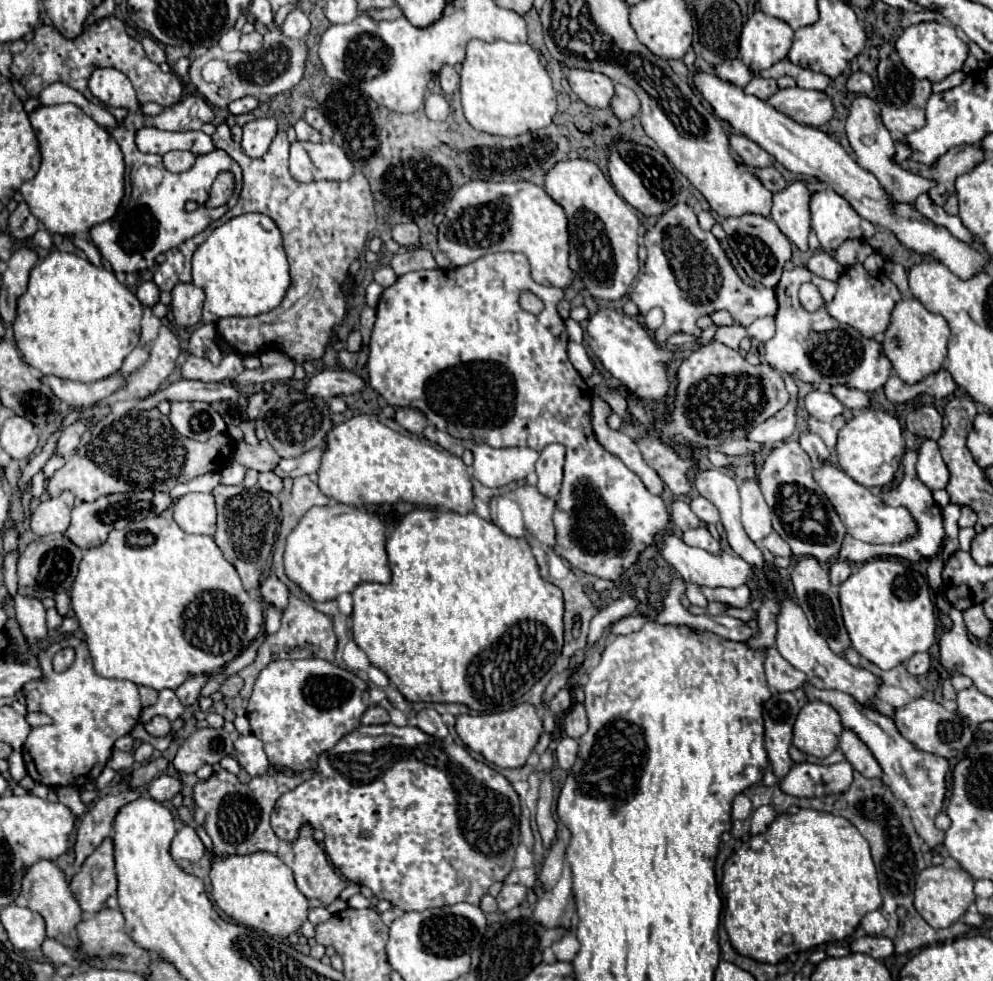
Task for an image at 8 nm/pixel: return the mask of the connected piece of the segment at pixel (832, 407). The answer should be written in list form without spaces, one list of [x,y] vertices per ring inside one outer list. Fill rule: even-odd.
[[[809,392],[805,396],[805,408],[807,412],[817,418],[817,420],[833,420],[837,414],[843,412],[843,404],[839,404],[839,400],[835,396],[831,396],[829,392]]]

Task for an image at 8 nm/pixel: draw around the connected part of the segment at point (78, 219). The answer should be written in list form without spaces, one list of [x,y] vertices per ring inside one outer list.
[[[59,104],[59,106],[39,106],[29,114],[31,126],[37,134],[41,148],[41,168],[33,180],[21,184],[21,194],[31,208],[31,214],[39,218],[51,234],[85,234],[91,226],[101,224],[115,216],[117,206],[123,198],[125,184],[125,164],[119,144],[111,138],[111,134],[101,128],[91,116],[87,116],[75,104]]]

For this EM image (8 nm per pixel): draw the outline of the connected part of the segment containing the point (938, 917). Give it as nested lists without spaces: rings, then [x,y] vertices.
[[[929,866],[917,878],[915,908],[923,916],[923,920],[933,928],[949,928],[965,914],[967,906],[973,900],[975,900],[973,878],[959,866]]]

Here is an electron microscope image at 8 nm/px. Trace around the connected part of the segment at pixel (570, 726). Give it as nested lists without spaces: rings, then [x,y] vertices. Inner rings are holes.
[[[575,704],[563,720],[563,730],[567,736],[571,738],[579,738],[587,732],[587,714],[585,714],[585,706],[583,704]]]

